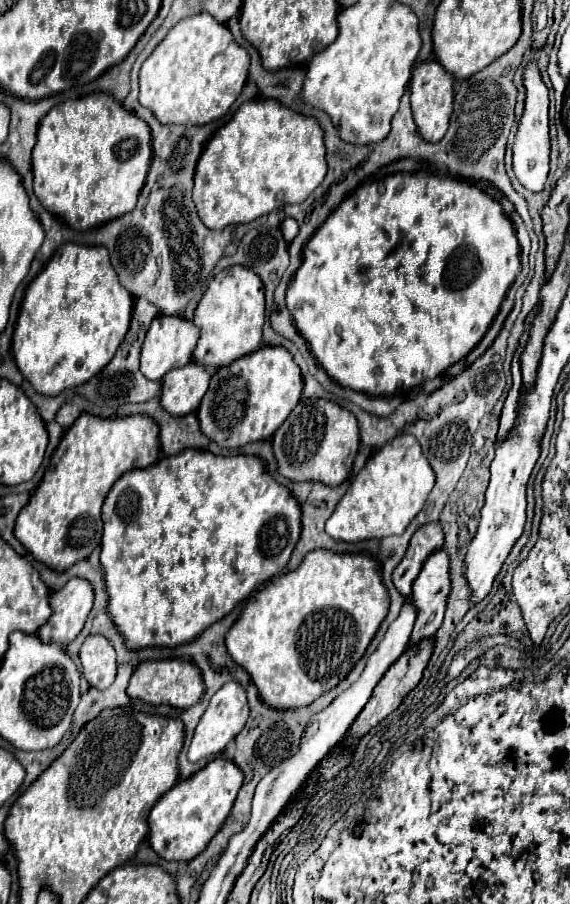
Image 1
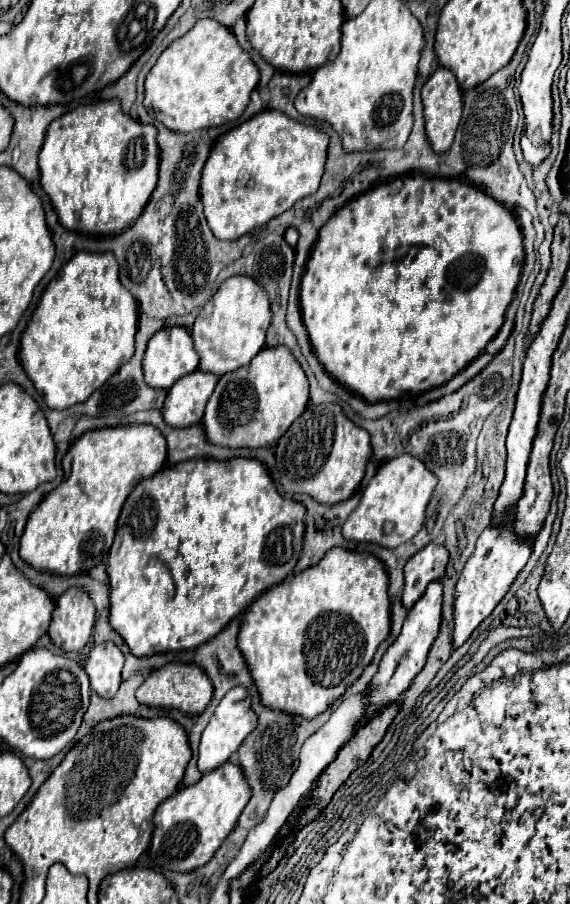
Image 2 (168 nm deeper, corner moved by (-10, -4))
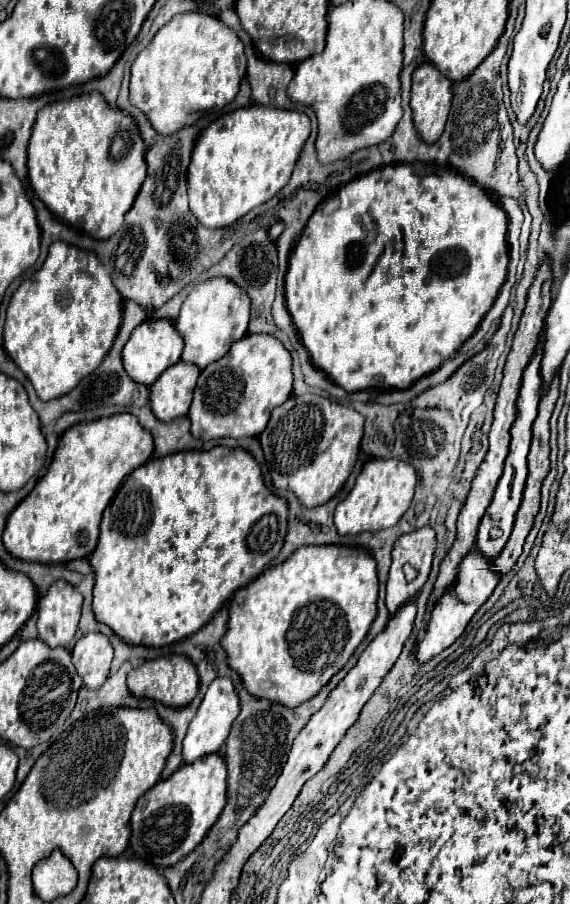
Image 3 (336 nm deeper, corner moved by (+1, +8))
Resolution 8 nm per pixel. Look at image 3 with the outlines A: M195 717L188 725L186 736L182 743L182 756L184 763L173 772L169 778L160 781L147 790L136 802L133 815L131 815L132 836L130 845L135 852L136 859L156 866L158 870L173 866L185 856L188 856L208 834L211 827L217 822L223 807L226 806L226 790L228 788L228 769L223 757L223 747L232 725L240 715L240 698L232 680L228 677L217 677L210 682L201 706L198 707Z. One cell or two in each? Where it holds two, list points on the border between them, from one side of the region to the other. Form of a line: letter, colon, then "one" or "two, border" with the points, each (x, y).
A: two, border (222, 752), (206, 753), (194, 761), (184, 763)

